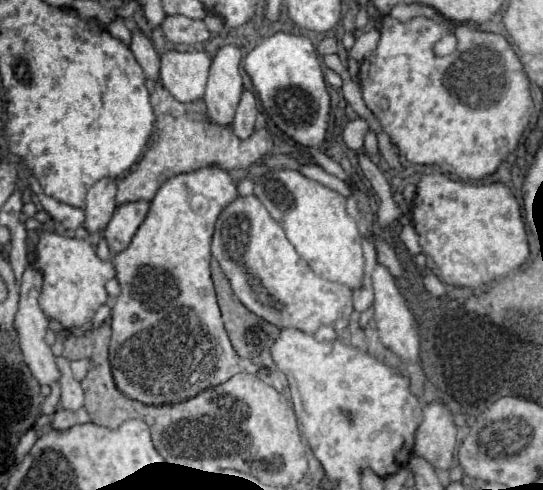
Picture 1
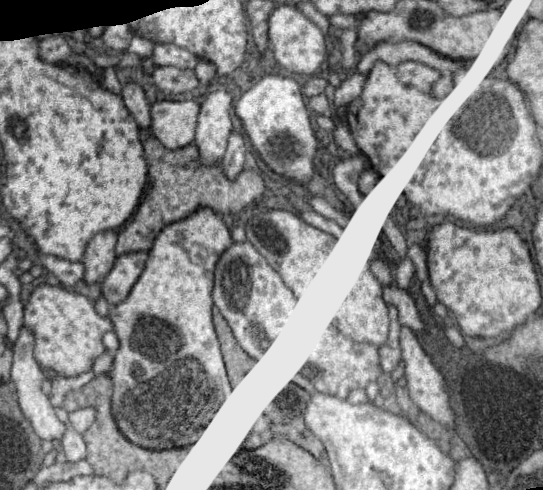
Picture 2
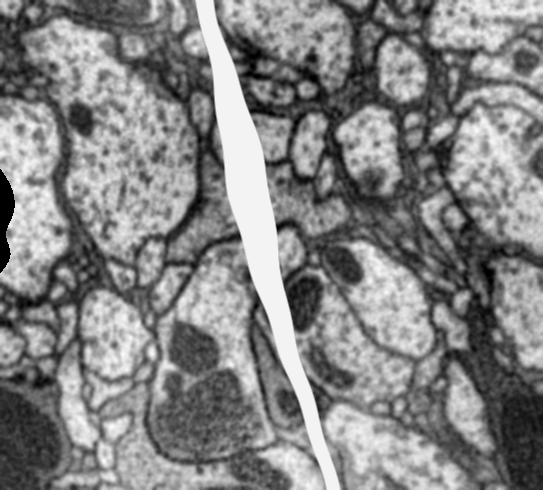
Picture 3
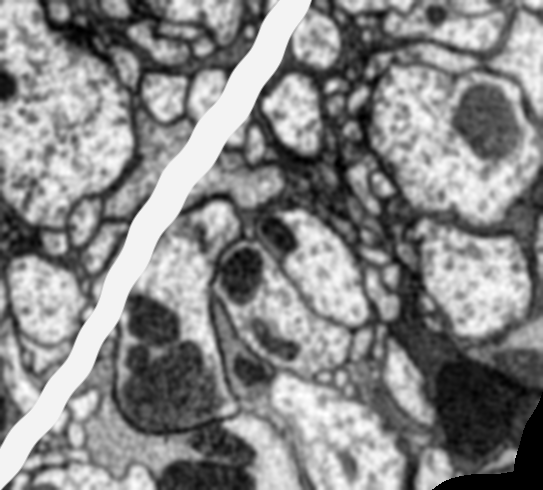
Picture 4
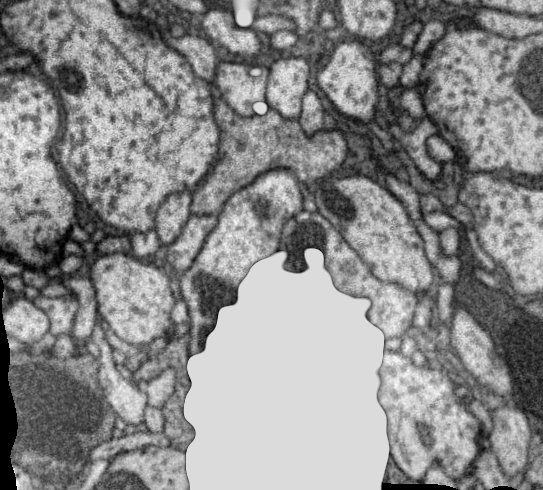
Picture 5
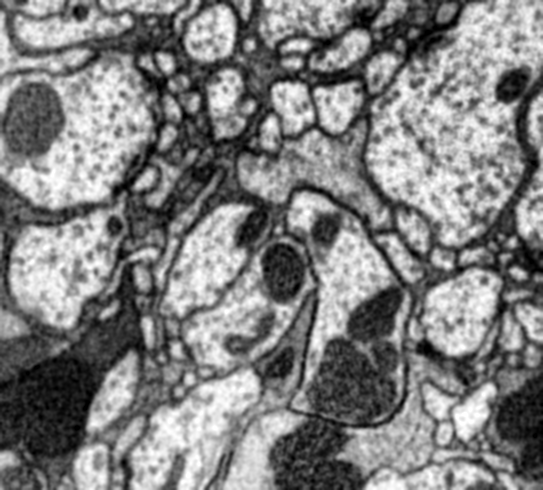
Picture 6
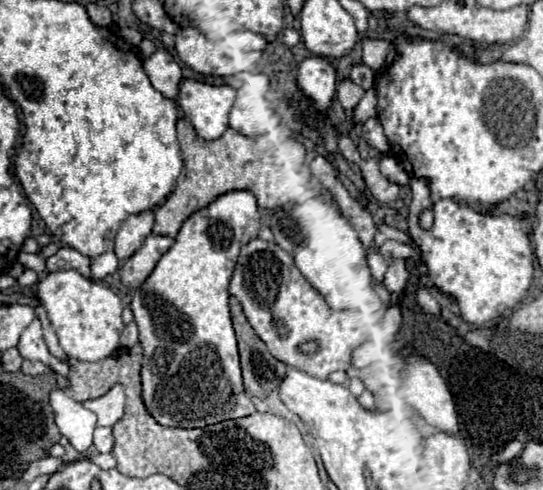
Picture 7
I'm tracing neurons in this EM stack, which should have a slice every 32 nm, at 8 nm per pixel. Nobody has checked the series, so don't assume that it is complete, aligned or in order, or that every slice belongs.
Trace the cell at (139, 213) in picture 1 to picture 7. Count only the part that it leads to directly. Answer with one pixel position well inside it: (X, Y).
(133, 272)

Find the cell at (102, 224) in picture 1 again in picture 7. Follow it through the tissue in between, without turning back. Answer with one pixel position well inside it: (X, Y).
(133, 234)

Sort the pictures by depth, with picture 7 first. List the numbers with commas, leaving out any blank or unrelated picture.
7, 6, 5, 4, 3, 2, 1

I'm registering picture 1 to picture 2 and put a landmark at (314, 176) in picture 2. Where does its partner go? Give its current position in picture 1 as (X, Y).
(324, 133)

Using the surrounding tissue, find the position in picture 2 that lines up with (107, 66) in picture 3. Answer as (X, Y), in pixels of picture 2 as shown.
(35, 67)

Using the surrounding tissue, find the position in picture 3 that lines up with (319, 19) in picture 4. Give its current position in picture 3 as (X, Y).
(407, 51)

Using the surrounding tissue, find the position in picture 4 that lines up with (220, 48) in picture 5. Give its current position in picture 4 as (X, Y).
(144, 54)

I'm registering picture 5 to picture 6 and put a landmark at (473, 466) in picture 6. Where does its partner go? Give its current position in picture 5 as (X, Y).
(128, 452)

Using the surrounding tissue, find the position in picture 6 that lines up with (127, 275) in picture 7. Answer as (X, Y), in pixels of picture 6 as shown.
(417, 269)

